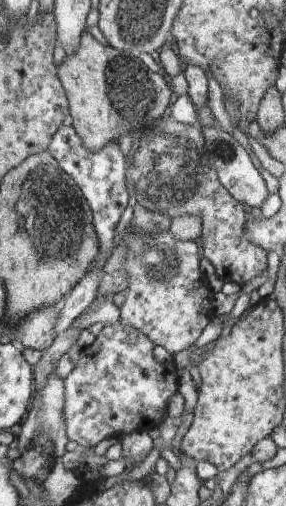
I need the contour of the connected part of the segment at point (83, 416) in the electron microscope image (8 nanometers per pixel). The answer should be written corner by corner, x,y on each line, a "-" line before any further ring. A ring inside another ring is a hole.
116,322
104,325
97,339
81,350
76,369
65,378
66,406
63,406
63,413
70,441
88,449
111,437
126,436
135,431
152,430
160,426
160,422
168,415
168,400
179,392
180,375
174,365
156,360
155,346
157,345
144,332
130,324

